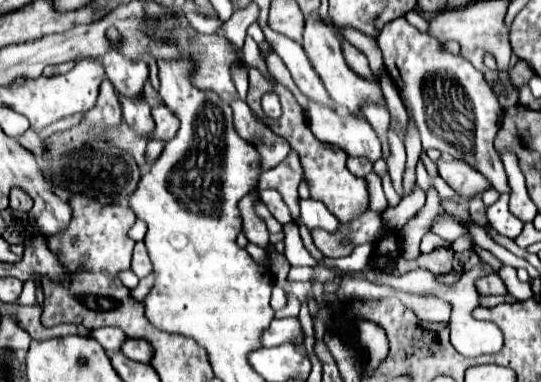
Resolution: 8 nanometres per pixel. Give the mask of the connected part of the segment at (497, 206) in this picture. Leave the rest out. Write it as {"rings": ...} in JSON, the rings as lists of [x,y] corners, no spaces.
{"rings":[[[500,195],[500,199],[494,205],[486,207],[486,219],[488,219],[490,227],[496,229],[500,235],[516,239],[520,235],[524,223],[520,219],[516,219],[514,215],[510,215],[508,197],[510,195]]]}

